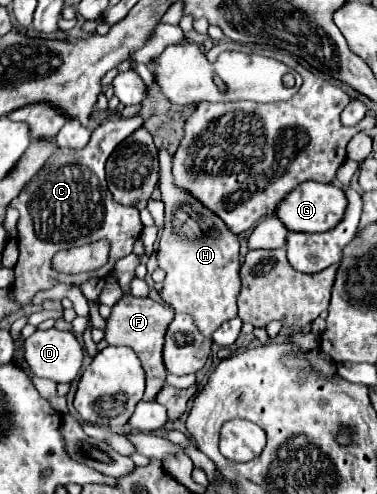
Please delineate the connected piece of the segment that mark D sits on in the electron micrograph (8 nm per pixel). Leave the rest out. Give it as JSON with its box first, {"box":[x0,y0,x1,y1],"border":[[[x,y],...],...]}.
{"box":[25,330,83,382],"border":[[[37,330],[25,340],[25,358],[33,374],[53,382],[73,382],[83,364],[83,346],[73,332]]]}

